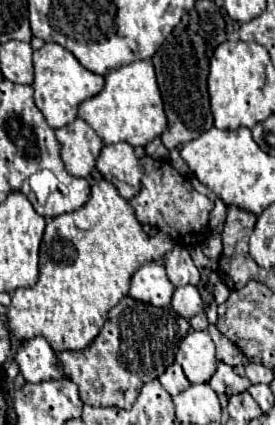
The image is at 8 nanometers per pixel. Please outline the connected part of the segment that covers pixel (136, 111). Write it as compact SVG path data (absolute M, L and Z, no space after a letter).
M132 62L110 72L102 92L78 106L78 116L88 122L106 144L128 142L130 146L146 146L146 142L160 136L166 130L166 116L152 62Z

